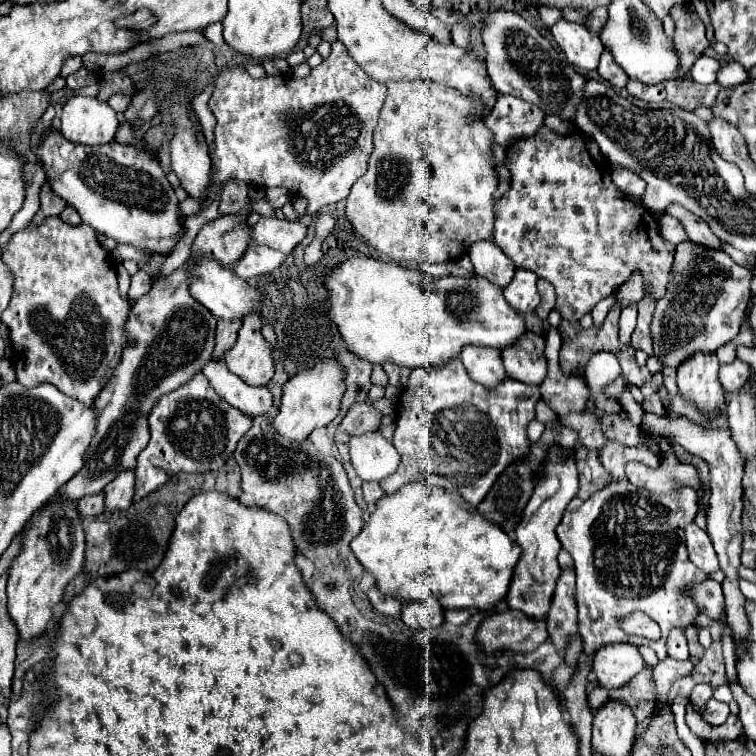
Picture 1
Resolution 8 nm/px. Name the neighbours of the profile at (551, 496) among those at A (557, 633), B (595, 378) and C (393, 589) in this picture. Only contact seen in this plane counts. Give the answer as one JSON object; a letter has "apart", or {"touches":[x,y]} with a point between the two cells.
{"A":{"touches":[553,591]},"B":"apart","C":{"touches":[514,567]}}

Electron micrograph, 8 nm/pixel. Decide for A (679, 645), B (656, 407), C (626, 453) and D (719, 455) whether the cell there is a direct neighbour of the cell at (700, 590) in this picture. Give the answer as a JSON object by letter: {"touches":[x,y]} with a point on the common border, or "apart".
{"A":"apart","B":"apart","C":{"touches":[691,596]},"D":{"touches":[724,599]}}

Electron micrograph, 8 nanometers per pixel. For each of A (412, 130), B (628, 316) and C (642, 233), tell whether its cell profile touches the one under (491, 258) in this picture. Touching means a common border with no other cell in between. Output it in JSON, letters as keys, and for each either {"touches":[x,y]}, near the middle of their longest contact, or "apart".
{"A":{"touches":[476,241]},"B":"apart","C":{"touches":[504,253]}}

